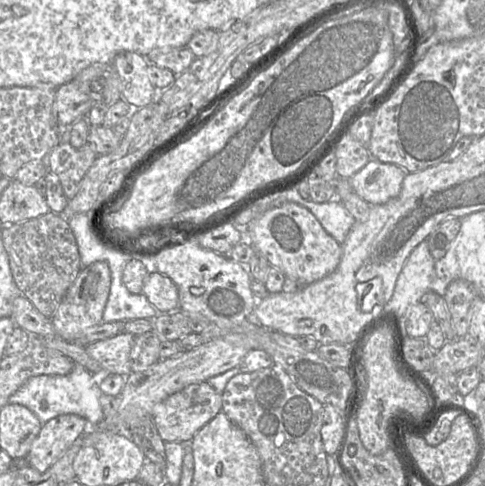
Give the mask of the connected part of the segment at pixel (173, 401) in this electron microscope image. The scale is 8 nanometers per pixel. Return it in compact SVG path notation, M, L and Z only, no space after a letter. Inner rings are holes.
M207 381L192 384L158 403L152 418L164 442L190 443L195 434L222 411L222 394L217 393Z

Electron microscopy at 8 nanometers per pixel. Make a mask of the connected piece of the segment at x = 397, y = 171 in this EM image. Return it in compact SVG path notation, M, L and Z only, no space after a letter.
M370 158L350 179L353 191L370 205L385 204L397 197L407 172L396 164Z

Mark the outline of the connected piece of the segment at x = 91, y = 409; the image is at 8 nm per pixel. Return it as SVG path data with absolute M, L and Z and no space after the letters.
M75 364L67 375L39 375L29 378L9 397L8 403L27 407L42 424L60 415L76 414L87 420L90 429L98 428L104 420L100 404L101 394L98 378L83 366Z

